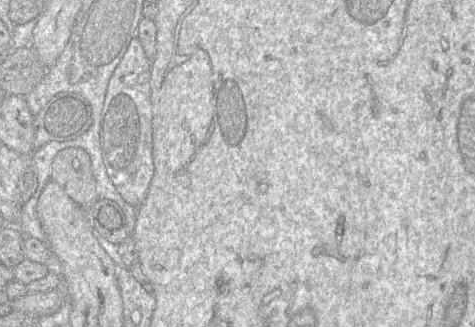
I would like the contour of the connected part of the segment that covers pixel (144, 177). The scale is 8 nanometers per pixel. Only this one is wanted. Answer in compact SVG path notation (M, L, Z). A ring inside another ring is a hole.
M134 37L109 80L100 123L107 175L121 197L136 208L144 202L154 175L150 63L139 38Z

